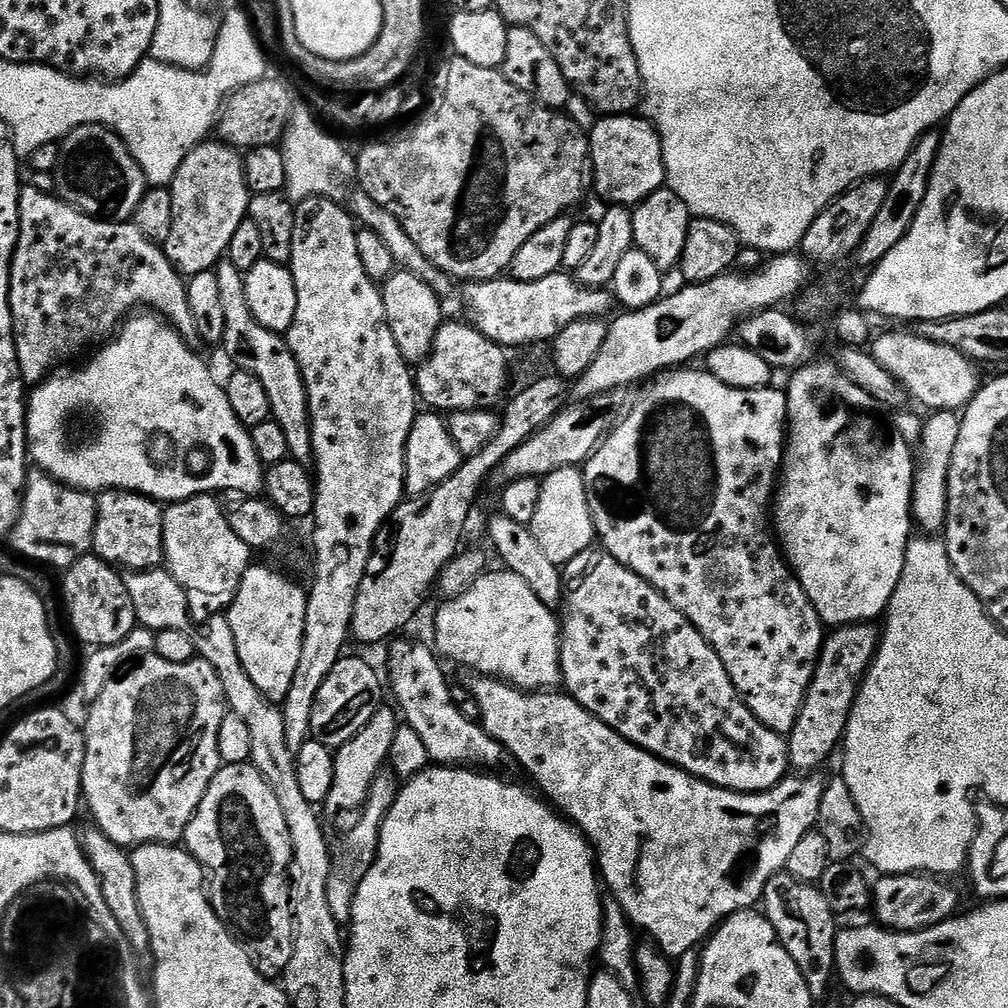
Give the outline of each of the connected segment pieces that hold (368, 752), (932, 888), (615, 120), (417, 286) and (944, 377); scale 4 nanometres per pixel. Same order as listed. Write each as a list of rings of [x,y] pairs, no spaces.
[[[381,706],[374,714],[374,718],[370,718],[370,722],[366,722],[366,726],[362,726],[362,730],[354,734],[354,738],[350,738],[350,742],[335,749],[334,786],[326,801],[327,807],[359,810],[367,804],[372,783],[388,764],[390,746],[394,746],[394,734],[401,726],[402,720],[397,709]]]
[[[927,874],[910,876],[879,877],[872,889],[871,907],[876,908],[876,916],[881,925],[893,932],[921,932],[924,928],[933,928],[935,924],[949,919],[957,911],[956,892],[951,883]]]
[[[640,114],[599,117],[588,136],[592,151],[594,192],[612,206],[635,206],[665,187],[664,151],[651,120]]]
[[[397,270],[390,279],[383,281],[382,295],[386,322],[390,326],[390,334],[394,334],[394,342],[398,342],[402,358],[409,366],[418,366],[432,352],[434,338],[446,322],[444,308],[440,305],[441,293],[422,282],[418,274]]]
[[[884,332],[875,337],[871,341],[870,351],[875,360],[880,363],[882,370],[886,370],[891,376],[898,381],[908,393],[913,401],[917,400],[922,407],[927,410],[935,410],[937,412],[956,412],[968,407],[976,391],[982,387],[982,379],[976,371],[977,365],[971,360],[967,360],[962,354],[958,354],[958,350],[950,350],[946,346],[938,346],[938,342],[930,342],[926,338],[915,334],[903,336],[900,332]]]

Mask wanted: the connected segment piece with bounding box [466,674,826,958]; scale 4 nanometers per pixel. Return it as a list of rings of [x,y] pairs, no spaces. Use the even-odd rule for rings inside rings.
[[[476,674],[471,678],[473,680],[467,681],[466,687],[478,704],[480,711],[478,722],[484,727],[486,734],[495,738],[504,748],[505,753],[511,759],[513,756],[532,775],[533,780],[541,788],[539,791],[588,837],[598,857],[599,875],[607,891],[608,888],[612,891],[611,899],[622,906],[633,929],[641,933],[649,932],[652,935],[649,936],[651,943],[669,958],[679,958],[682,954],[699,949],[729,916],[736,912],[755,909],[763,901],[766,882],[770,882],[770,878],[787,869],[790,854],[796,849],[797,843],[807,832],[817,827],[816,819],[822,806],[822,794],[826,783],[825,777],[820,777],[820,774],[796,774],[796,777],[793,775],[791,778],[785,778],[765,792],[731,792],[725,788],[707,784],[706,781],[691,776],[689,772],[682,771],[675,764],[667,764],[665,760],[659,760],[654,754],[634,746],[629,740],[619,736],[610,726],[606,726],[606,722],[602,722],[597,716],[586,711],[574,697],[563,691],[525,690],[516,688],[513,684],[507,684],[504,680],[497,680],[495,676]]]

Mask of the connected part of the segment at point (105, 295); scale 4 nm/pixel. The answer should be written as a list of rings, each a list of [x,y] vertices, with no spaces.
[[[21,187],[20,205],[18,206],[18,218],[20,219],[20,233],[18,234],[18,246],[16,253],[12,256],[12,273],[10,274],[10,310],[12,311],[12,333],[16,335],[16,361],[20,367],[20,377],[24,379],[25,385],[35,386],[41,384],[43,380],[53,370],[59,369],[67,360],[72,360],[87,344],[92,344],[95,340],[104,342],[109,339],[125,323],[126,318],[145,304],[145,309],[159,314],[167,320],[181,336],[192,338],[196,336],[194,318],[190,314],[190,302],[188,301],[188,286],[185,277],[177,272],[176,267],[168,261],[168,256],[164,253],[163,247],[154,242],[150,242],[131,222],[113,222],[102,220],[94,216],[82,214],[76,208],[72,208],[64,200],[55,194],[47,196],[44,192],[39,192],[36,188]]]

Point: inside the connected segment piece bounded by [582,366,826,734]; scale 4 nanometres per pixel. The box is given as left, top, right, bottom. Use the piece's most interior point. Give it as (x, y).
(680, 491)

